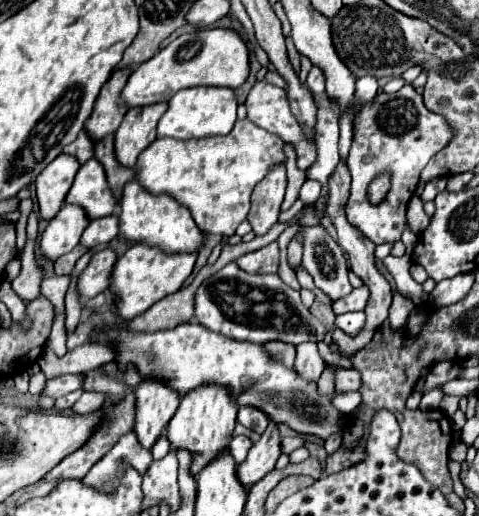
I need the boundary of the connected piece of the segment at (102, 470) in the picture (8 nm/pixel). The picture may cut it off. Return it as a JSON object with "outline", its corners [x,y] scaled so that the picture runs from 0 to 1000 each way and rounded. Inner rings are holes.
{"outline":[[[269,837],[248,849],[248,857],[182,915],[182,922],[173,922],[173,938],[207,953],[236,957],[248,942],[248,930],[257,926],[257,903],[273,903],[299,922],[315,895],[315,876],[299,872],[290,857],[282,857],[282,841]]]}

